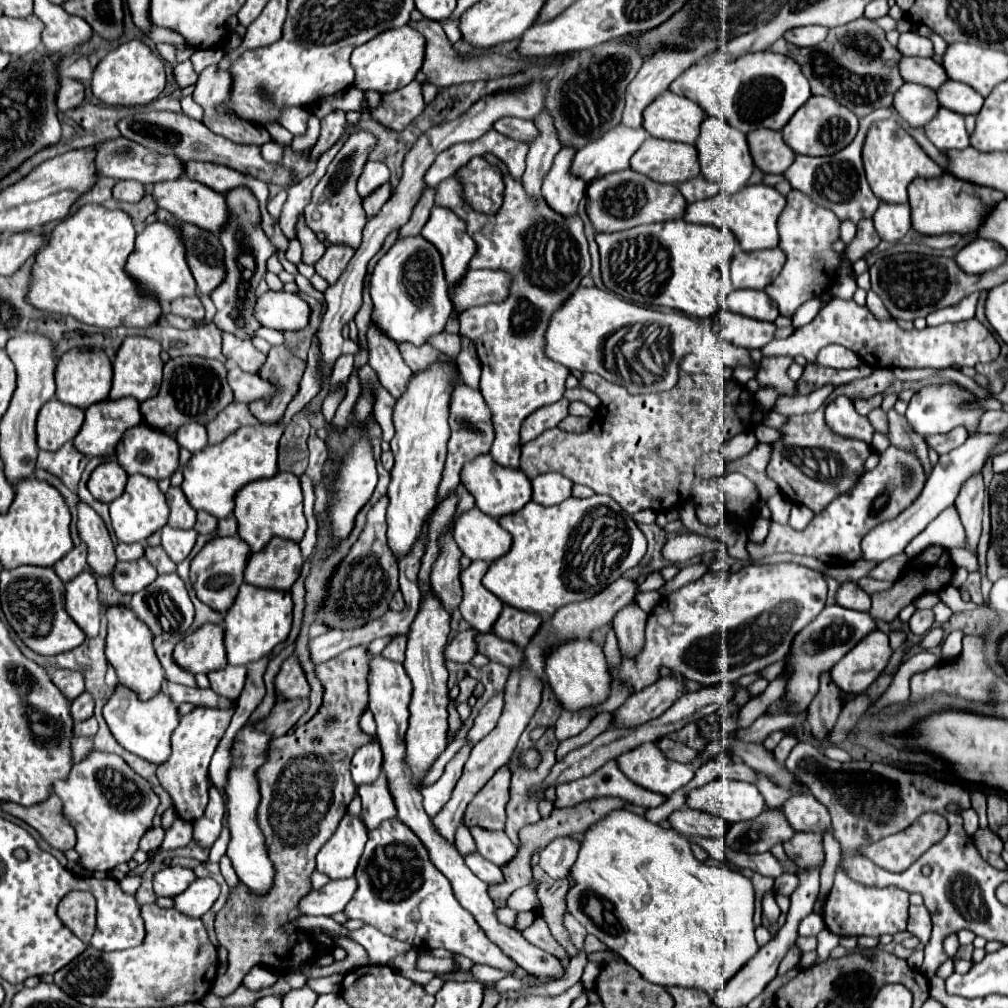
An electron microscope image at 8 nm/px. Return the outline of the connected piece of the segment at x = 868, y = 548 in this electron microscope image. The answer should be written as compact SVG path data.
M978 433L978 435L972 435L966 439L964 445L960 445L958 449L946 453L940 457L938 465L934 467L932 475L928 477L924 489L922 489L922 495L906 509L902 511L902 515L898 515L896 519L892 521L886 521L886 523L880 523L878 527L874 527L864 539L862 539L862 559L864 561L874 561L874 563L882 563L898 553L904 553L904 547L912 541L912 537L916 537L918 533L922 533L926 529L926 525L930 521L934 521L946 507L954 505L954 499L958 495L958 489L960 485L974 473L974 471L980 471L982 465L986 463L990 451L994 447L998 447L998 443L1002 443L1002 433L998 435L986 435L986 433Z

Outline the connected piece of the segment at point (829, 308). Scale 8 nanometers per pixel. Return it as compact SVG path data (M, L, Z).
M832 299L822 307L822 311L810 321L808 325L796 329L790 337L780 341L770 341L766 347L762 347L762 353L766 357L772 355L804 355L806 361L816 361L816 355L822 347L828 343L838 343L848 347L850 351L858 353L858 357L868 363L870 367L900 367L900 369L912 369L912 367L974 367L976 363L988 363L994 361L1000 355L1000 345L994 339L994 335L978 321L968 319L960 323L944 323L938 327L924 327L922 331L912 329L904 331L896 325L896 321L878 321L868 307L860 307L854 301L842 301Z

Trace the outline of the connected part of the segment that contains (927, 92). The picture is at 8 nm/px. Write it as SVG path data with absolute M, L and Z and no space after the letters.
M904 83L894 93L894 109L910 127L916 129L930 123L930 119L940 109L940 103L936 99L936 91L924 85Z

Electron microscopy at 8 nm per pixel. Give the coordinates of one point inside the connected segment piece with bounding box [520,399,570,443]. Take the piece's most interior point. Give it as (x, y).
(547, 417)

